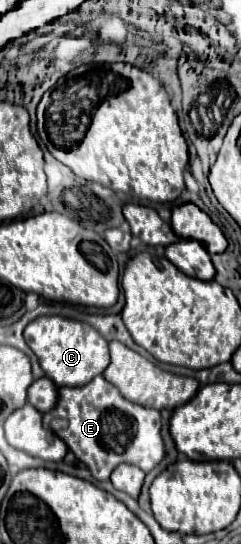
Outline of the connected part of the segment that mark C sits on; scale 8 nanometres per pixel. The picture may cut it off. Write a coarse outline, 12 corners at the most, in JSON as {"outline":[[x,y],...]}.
{"outline":[[40,316],[24,340],[56,386],[84,386],[110,364],[86,322]]}

